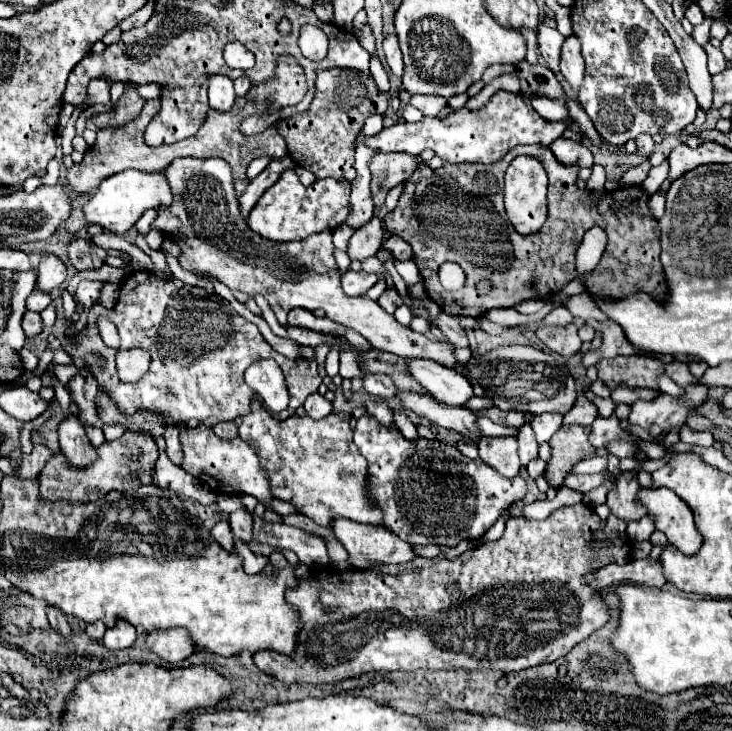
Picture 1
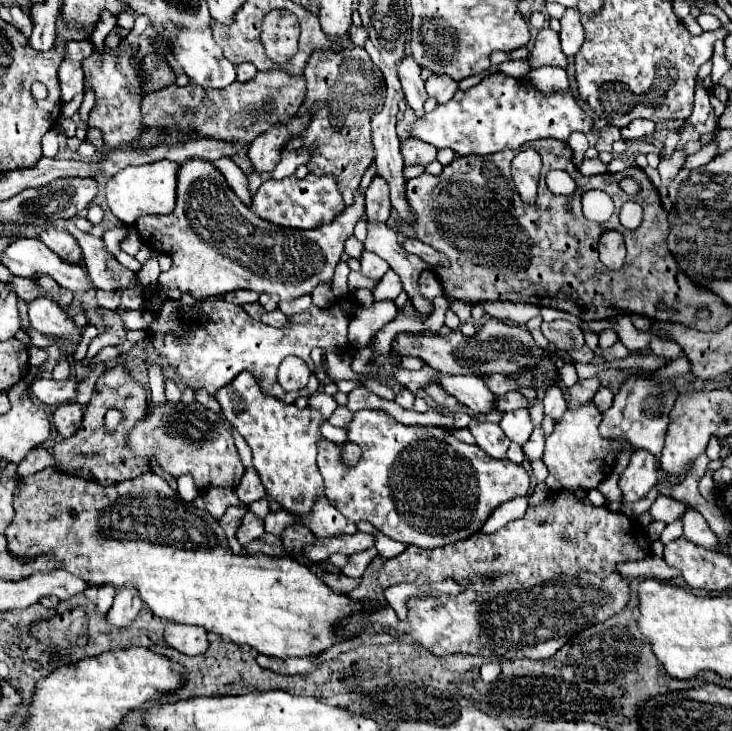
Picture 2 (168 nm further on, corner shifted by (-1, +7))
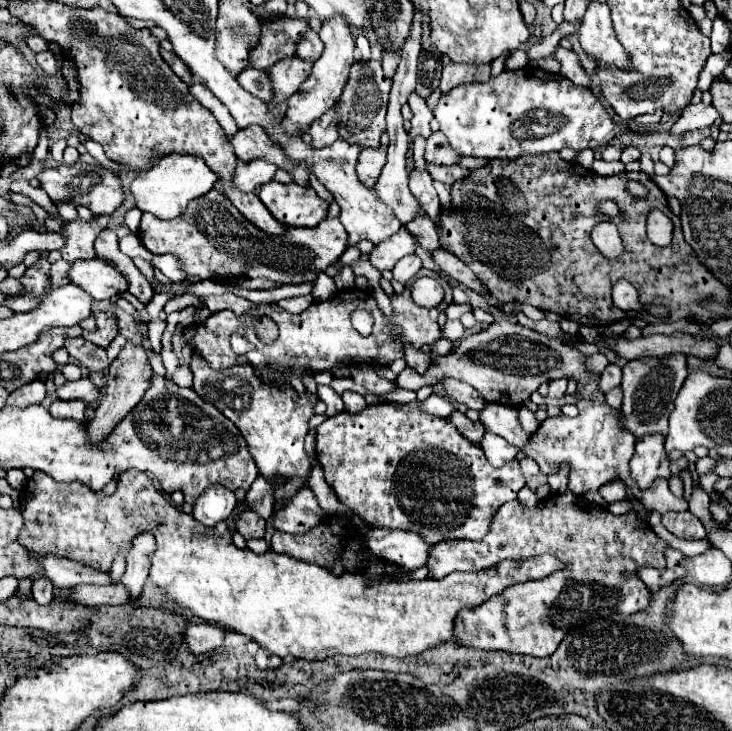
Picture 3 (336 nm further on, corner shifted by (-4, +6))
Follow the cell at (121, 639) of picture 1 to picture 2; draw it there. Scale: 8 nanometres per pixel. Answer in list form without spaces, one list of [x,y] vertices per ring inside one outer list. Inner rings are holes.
[[[128,582],[120,590],[116,590],[114,604],[108,612],[108,622],[114,624],[114,626],[124,628],[136,618],[140,608],[142,608],[142,600],[138,596],[138,590],[134,588],[132,582]]]

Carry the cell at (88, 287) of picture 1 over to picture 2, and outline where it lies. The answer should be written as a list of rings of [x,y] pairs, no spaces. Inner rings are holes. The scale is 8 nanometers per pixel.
[[[67,220],[67,231],[74,234],[78,240],[82,252],[84,252],[84,264],[86,272],[92,280],[92,284],[100,290],[126,290],[134,288],[136,274],[124,268],[112,254],[106,254],[106,246],[102,238],[96,238],[92,234],[80,232],[73,220]]]

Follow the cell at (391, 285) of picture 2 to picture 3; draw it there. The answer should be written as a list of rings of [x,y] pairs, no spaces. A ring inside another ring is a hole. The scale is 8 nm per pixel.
[[[407,255],[393,267],[393,279],[397,279],[399,283],[407,283],[417,275],[419,269],[421,269],[421,259],[417,255]]]

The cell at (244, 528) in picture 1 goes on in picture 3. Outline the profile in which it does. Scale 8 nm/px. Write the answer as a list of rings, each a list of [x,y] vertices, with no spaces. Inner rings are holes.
[[[243,511],[237,519],[237,533],[241,533],[247,541],[261,539],[265,535],[265,519],[255,515],[253,511]]]

